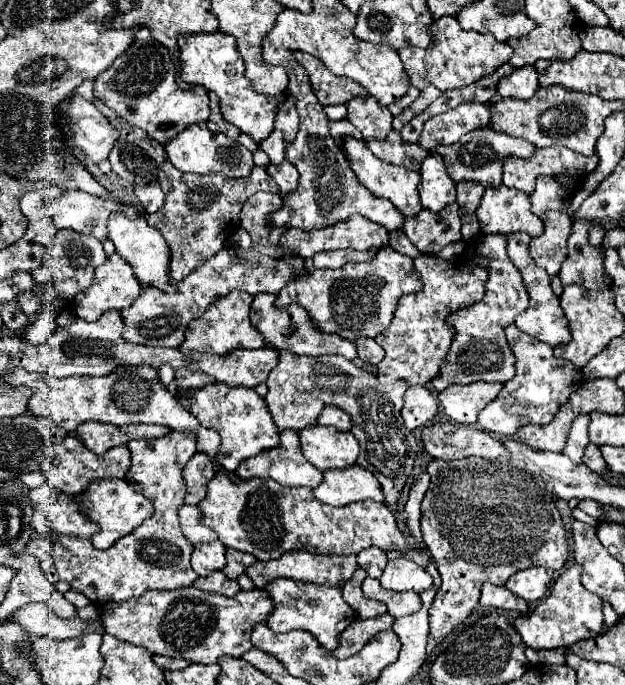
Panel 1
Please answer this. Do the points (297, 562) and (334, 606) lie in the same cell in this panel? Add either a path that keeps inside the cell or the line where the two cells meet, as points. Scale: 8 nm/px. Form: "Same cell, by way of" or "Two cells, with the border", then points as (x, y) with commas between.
Two cells, with the border (265, 589), (271, 583), (274, 583), (276, 580), (282, 578), (289, 578), (290, 580), (297, 580), (300, 582), (311, 582), (319, 585), (343, 587)

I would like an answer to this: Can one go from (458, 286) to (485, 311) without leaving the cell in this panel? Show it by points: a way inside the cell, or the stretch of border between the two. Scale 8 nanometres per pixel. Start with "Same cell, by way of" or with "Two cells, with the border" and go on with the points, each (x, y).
Two cells, with the border (450, 316), (456, 310), (480, 303), (480, 300), (484, 299), (489, 277)

